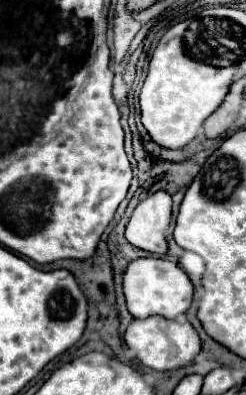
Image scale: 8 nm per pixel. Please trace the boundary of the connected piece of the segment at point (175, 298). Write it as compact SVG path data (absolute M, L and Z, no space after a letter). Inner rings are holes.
M144 257L130 261L124 271L124 297L126 307L132 317L146 319L152 315L160 315L166 319L176 319L178 315L186 313L192 303L192 281L188 275L178 267L178 263L168 259L156 259L156 257Z

